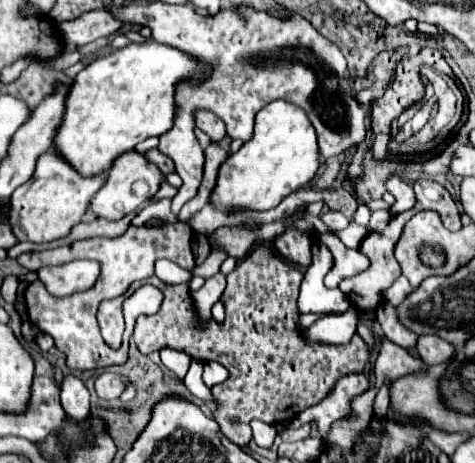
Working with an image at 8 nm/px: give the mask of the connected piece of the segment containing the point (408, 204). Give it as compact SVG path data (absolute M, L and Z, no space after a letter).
M391 177L387 181L387 191L393 193L393 197L395 197L395 203L391 207L393 215L397 215L401 211L407 211L415 205L415 193L413 193L411 185L407 185L401 177Z

